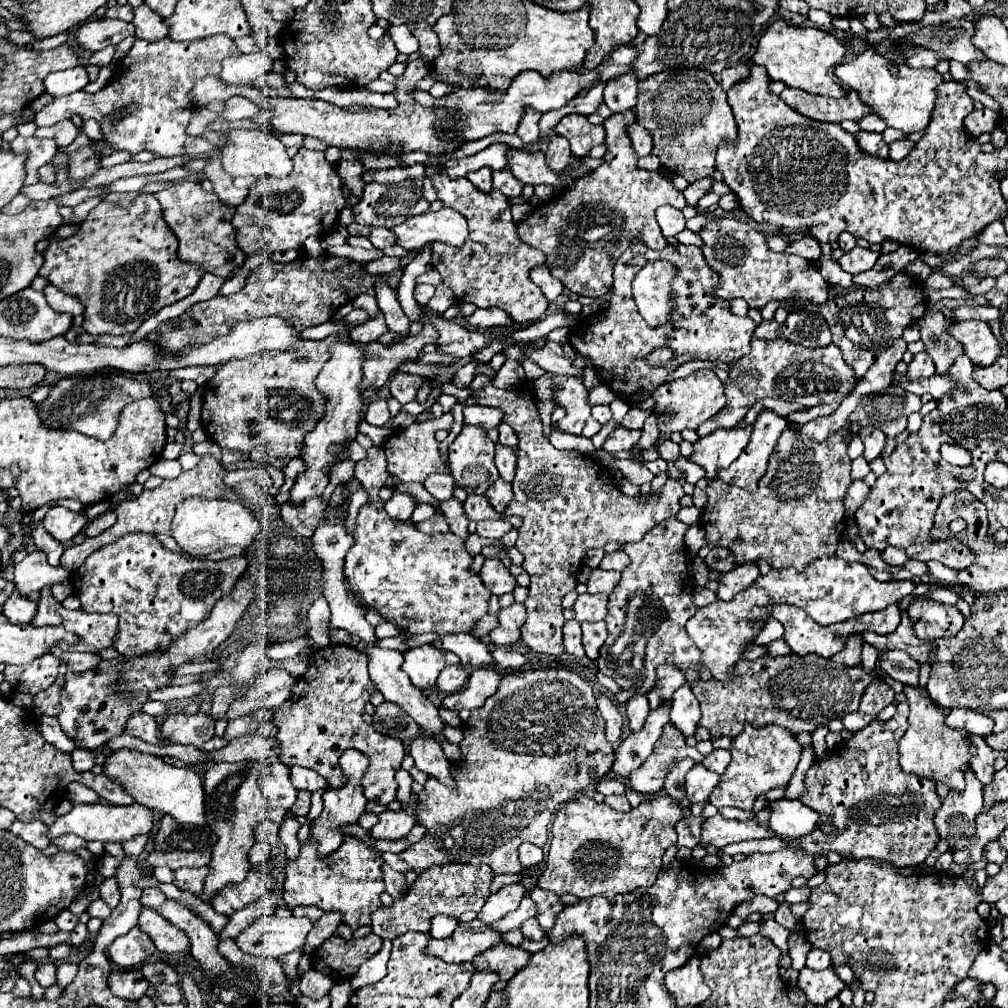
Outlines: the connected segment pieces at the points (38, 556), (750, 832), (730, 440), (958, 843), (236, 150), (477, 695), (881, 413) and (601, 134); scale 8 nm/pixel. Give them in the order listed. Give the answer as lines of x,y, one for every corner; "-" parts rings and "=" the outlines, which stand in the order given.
31,551
21,563
15,565
15,585
23,597
31,591
41,591
45,585
61,583
65,577
69,577
69,571
63,567
51,567
41,551
=
721,815
709,817
701,831
701,845
711,843
715,847
725,847
729,843
739,843
747,839
767,839
775,837
771,829
763,827
756,815
749,817
747,821
739,819
723,819
=
735,427
733,431
719,429
717,433
699,439
693,445
693,453
689,455
689,461
703,467
705,479
711,481
715,479
719,469
729,467
739,457
739,453
747,447
749,435
751,435
751,427
747,429
=
969,767
965,771
965,789
959,793
949,791
943,807
935,817
935,825
939,829
941,839
949,843
949,847
965,847
965,843
973,841
975,819
983,807
983,791
981,783
=
235,129
235,131
227,131
223,137
225,137
225,147
221,151
221,165
231,177
239,177
239,175
285,177
293,169
293,163
285,151
285,145
271,131
=
491,667
475,669
471,673
465,689
447,695
443,701
443,707
453,709
453,711
477,709
485,703
487,697
491,697
499,689
501,679
503,679
503,675
497,669
491,669
=
891,385
885,393
865,395
849,421
859,421
863,427
871,425
881,429
887,437
897,437
907,427
907,417
919,411
921,405
921,397
=
567,115
563,117
553,131
565,137
571,145
573,157
585,157
591,147
605,143
605,129
603,125
591,125
583,115

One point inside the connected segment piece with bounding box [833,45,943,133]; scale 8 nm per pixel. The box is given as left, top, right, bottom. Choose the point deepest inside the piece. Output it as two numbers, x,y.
904,101

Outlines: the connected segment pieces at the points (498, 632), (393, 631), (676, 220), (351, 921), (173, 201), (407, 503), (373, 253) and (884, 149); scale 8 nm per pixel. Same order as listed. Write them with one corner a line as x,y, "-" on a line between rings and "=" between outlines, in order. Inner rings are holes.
513,603
511,607
501,609
497,617
499,617
499,625
489,633
489,637
497,647
511,647
521,635
519,629
525,621
525,607
=
390,622
379,624
375,628
375,634
379,639
387,638
387,637
395,637
398,636
400,633
401,630
=
659,207
655,217
657,217
657,223
661,227
663,237
673,237
685,229
685,217
675,207
=
345,835
343,845
335,855
329,855
329,859
319,859
317,845
309,841
309,845
301,845
297,859
287,861
283,901
289,909
313,905
323,911
339,911
343,915
341,921
355,931
363,925
371,925
371,913
381,907
379,897
385,891
381,867
383,857
357,837
=
199,183
173,185
163,191
157,191
155,197
163,207
163,219
167,221
167,225
173,229
173,233
179,239
179,257
201,265
205,271
225,281
231,279
233,271
241,267
247,259
247,255
237,245
235,229
231,225
235,207
221,203
215,193
203,191
=
393,491
393,497
385,503
387,515
393,519
399,519
399,521
411,519
413,509
415,509
415,499
411,495
399,493
399,491
=
348,244
331,246
328,248
327,253
331,256
345,257
359,263
377,260
384,255
382,250
376,248
366,250
360,247
352,247
=
859,131
855,137
857,137
861,151
865,151
865,153
871,153
871,155
887,155
889,153
889,147
883,141
883,135
879,135
879,133

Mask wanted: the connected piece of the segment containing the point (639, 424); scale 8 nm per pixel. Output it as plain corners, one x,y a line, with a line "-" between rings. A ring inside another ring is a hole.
631,407
629,409
629,413
623,417
623,421
621,421
621,425
625,427
625,429
643,429
643,423
645,423
645,419
651,415
651,411
647,409
641,409
641,407

